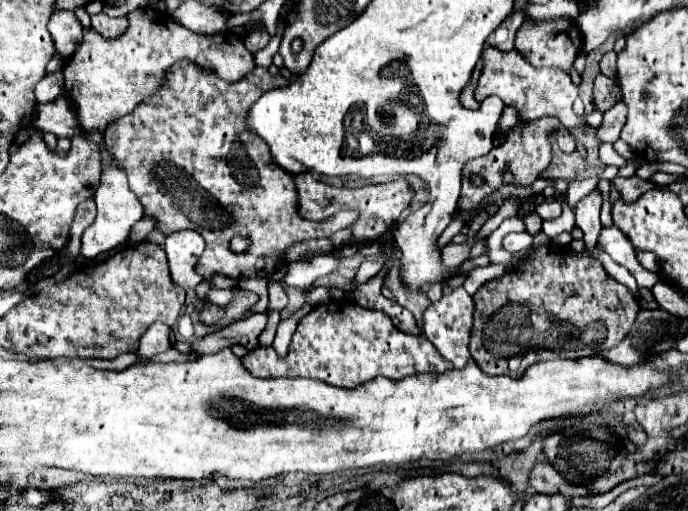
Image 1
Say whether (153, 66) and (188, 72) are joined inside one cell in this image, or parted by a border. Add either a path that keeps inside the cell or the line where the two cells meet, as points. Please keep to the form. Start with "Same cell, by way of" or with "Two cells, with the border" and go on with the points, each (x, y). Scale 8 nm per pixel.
Two cells, with the border (159, 87), (163, 79), (163, 72), (173, 67), (174, 63), (184, 59), (197, 63), (208, 71)

